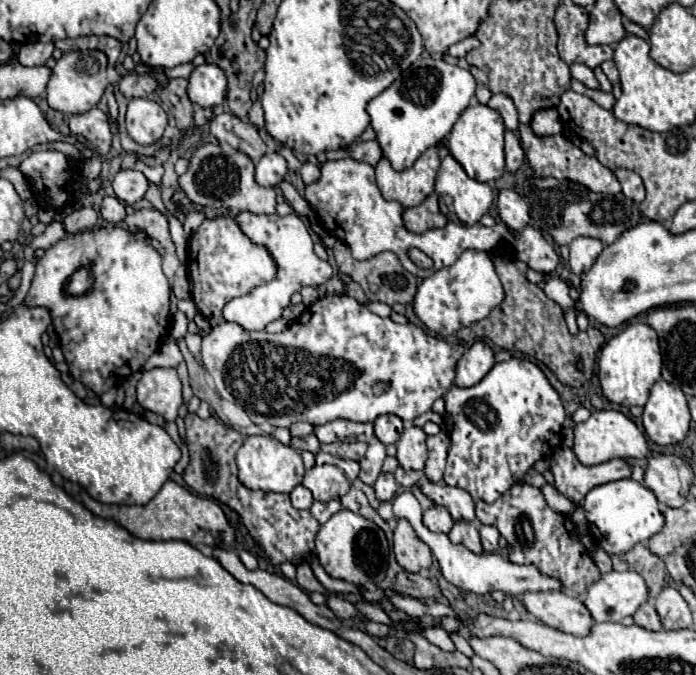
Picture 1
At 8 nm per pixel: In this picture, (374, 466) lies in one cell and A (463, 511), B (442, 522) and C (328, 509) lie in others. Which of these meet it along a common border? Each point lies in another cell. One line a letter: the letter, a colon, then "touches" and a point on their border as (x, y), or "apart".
A: apart
B: apart
C: apart

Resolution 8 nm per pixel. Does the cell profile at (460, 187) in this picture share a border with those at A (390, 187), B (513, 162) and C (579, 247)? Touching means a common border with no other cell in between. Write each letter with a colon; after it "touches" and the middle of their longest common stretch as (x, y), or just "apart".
A: touches (436, 175)
B: apart
C: apart

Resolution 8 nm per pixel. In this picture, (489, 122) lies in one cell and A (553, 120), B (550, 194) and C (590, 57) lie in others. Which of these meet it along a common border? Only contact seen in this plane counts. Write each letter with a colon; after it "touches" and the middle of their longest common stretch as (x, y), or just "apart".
A: apart
B: apart
C: apart

